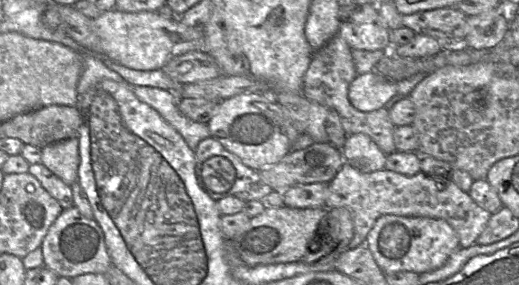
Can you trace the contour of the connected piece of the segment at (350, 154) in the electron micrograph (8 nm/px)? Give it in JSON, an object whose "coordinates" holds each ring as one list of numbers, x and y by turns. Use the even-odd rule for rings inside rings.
{"coordinates":[[363,133,348,136,341,148,341,154,347,164,363,173,385,168,387,155]]}

